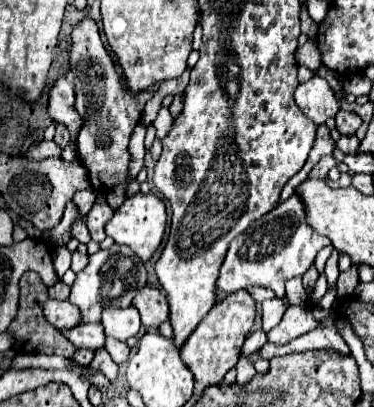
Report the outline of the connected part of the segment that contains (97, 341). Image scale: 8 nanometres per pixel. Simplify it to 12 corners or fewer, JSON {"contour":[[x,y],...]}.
{"contour":[[101,324],[61,330],[77,348],[97,350],[105,344]]}

